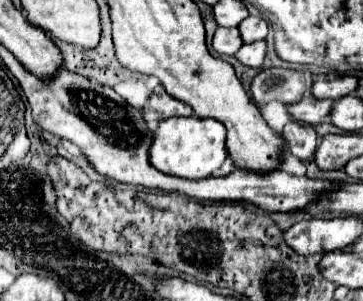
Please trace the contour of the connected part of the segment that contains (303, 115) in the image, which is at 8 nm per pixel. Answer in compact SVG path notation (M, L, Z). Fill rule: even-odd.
M303 95L303 99L299 103L291 103L291 105L285 105L287 111L301 123L307 123L307 125L317 125L317 123L323 123L327 121L327 115L333 107L333 101L331 99L315 99L313 95Z

